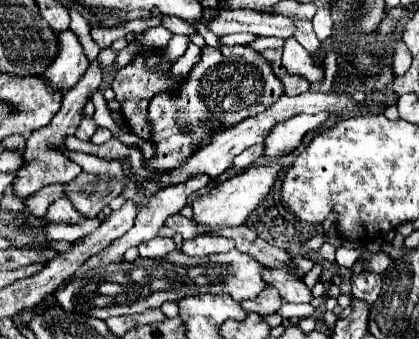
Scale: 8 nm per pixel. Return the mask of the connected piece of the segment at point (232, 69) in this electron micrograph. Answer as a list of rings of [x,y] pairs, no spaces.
[[[222,41],[218,47],[204,45],[200,61],[190,69],[186,79],[176,89],[162,91],[150,101],[150,141],[156,153],[152,159],[142,159],[144,169],[174,171],[182,167],[196,149],[208,143],[212,133],[266,111],[282,95],[284,85],[272,71],[272,65],[250,45],[224,45]]]

